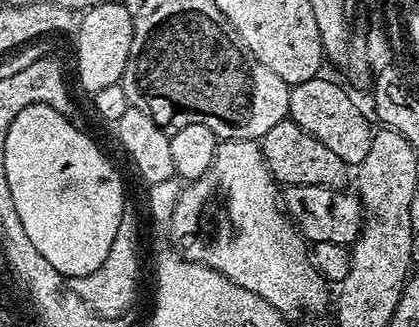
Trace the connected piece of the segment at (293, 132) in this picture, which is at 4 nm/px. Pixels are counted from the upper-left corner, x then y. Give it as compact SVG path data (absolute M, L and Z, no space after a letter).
M288 119L277 123L277 127L272 127L261 139L261 148L267 170L280 186L312 185L342 189L348 184L346 181L349 166L335 152L329 151L325 143L313 139L309 131L297 127L297 123L293 120Z

